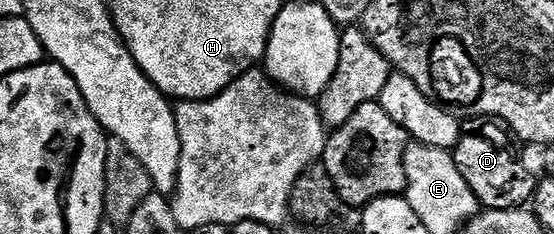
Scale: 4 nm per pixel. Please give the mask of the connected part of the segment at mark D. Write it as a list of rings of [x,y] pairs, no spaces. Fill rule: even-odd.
[[[469,118],[462,123],[459,142],[454,155],[465,184],[477,196],[480,207],[488,210],[518,210],[535,197],[536,183],[519,155],[520,147],[507,125],[499,118]]]

